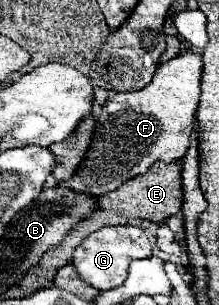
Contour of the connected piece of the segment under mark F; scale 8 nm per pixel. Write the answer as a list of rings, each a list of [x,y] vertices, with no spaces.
[[[181,52],[171,62],[157,68],[153,80],[135,92],[111,92],[109,100],[95,118],[93,142],[75,176],[61,182],[65,188],[101,196],[145,174],[157,160],[175,162],[189,150],[189,136],[195,126],[195,114],[201,94],[203,56],[199,52]]]

